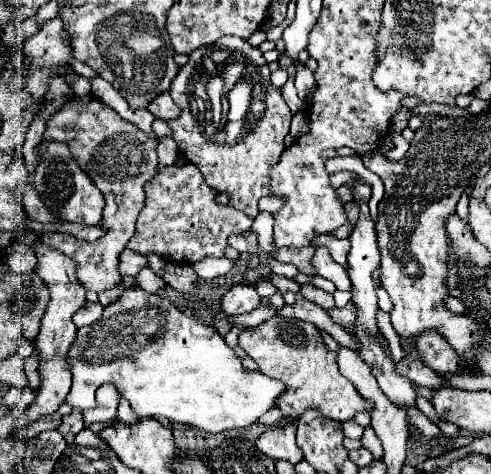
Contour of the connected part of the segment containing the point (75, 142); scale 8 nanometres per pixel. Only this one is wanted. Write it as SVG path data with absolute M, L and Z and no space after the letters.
M91 94L71 98L57 112L53 112L47 118L43 142L67 144L73 160L103 192L107 204L103 210L101 226L107 228L107 234L95 242L85 242L77 240L71 234L45 232L41 234L41 240L45 246L55 248L75 260L77 280L85 290L111 290L121 282L121 274L117 270L119 254L135 232L135 220L145 202L143 186L157 174L157 142L149 140L135 124L123 120L117 112L113 112L107 104L103 104Z

